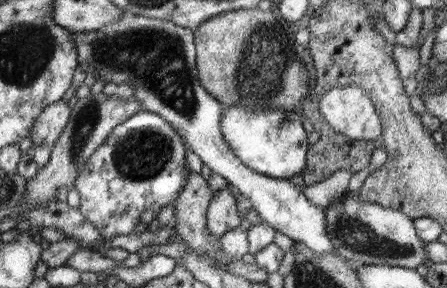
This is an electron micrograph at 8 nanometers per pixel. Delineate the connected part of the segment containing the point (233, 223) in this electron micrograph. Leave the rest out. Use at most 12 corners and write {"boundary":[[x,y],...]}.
{"boundary":[[225,187],[207,209],[208,233],[220,241],[240,227],[236,197]]}

